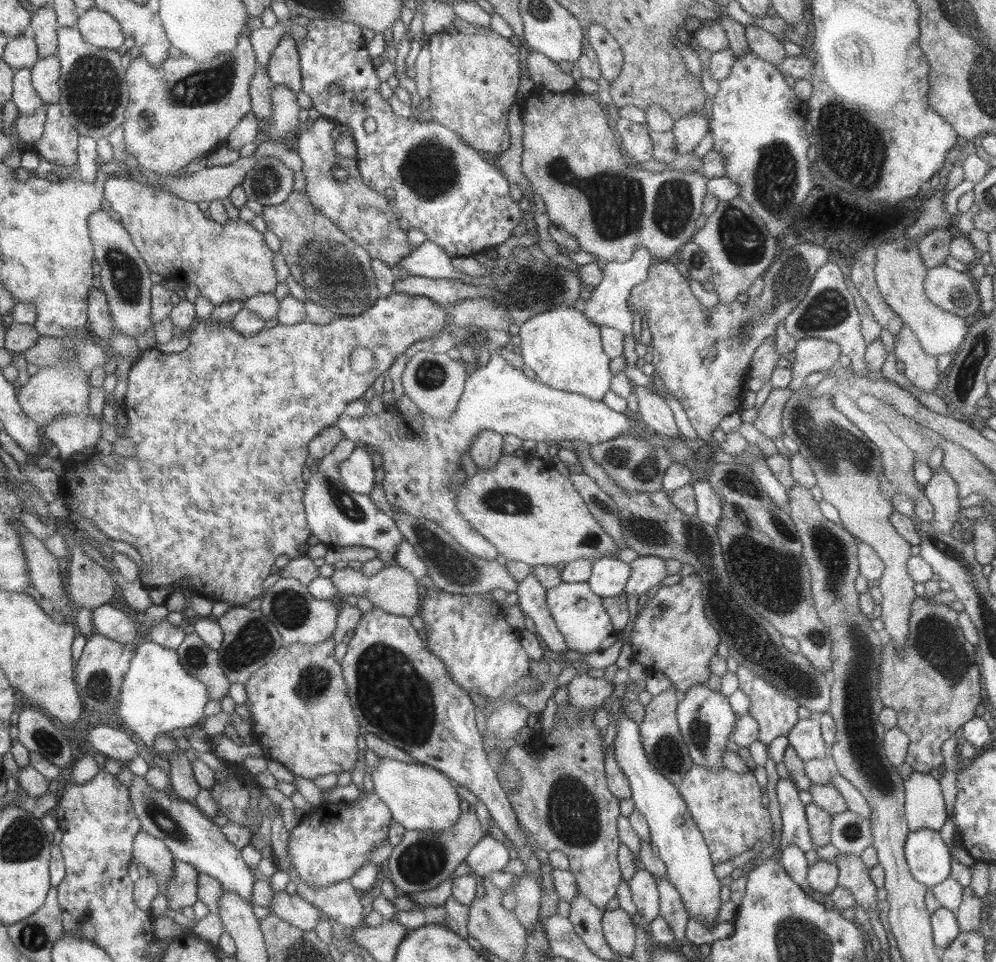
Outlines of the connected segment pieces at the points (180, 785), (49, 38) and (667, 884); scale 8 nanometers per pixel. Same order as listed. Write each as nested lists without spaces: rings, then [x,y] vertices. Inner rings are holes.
[[[179,748],[178,754],[168,755],[168,761],[170,763],[172,794],[184,801],[195,802],[194,800],[201,786],[194,778],[190,759],[188,759],[182,748]]]
[[[49,6],[38,7],[36,12],[30,14],[30,26],[34,30],[34,38],[39,58],[46,58],[57,54],[56,14]]]
[[[658,879],[657,889],[659,890],[658,917],[664,918],[664,922],[670,926],[676,940],[685,942],[689,915],[680,893],[668,879]]]

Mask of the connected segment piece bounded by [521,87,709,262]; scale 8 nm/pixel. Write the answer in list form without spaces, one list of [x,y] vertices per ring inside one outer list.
[[[542,87],[534,88],[523,106],[522,120],[524,121],[522,172],[531,182],[533,188],[536,189],[536,192],[542,196],[551,222],[562,226],[578,242],[579,248],[584,250],[584,252],[590,252],[590,254],[608,261],[626,262],[630,260],[634,249],[638,245],[642,245],[648,249],[655,261],[666,261],[675,260],[681,247],[691,242],[691,239],[697,233],[696,220],[701,215],[704,196],[707,195],[708,177],[705,177],[700,172],[692,173],[690,170],[677,171],[669,168],[661,172],[652,172],[650,169],[643,170],[642,168],[628,166],[627,162],[630,162],[630,160],[626,160],[622,156],[620,147],[616,143],[608,110],[596,97],[585,93],[578,94],[578,92],[572,92],[572,89],[568,90],[568,92],[553,93]]]

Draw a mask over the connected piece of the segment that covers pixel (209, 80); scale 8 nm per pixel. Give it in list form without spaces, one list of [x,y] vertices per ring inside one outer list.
[[[248,33],[240,34],[236,48],[199,63],[181,56],[167,58],[162,66],[152,66],[140,55],[132,60],[125,77],[129,90],[129,104],[125,110],[124,142],[126,152],[138,161],[139,169],[148,169],[157,175],[176,174],[177,170],[209,151],[224,147],[230,131],[251,111],[248,88],[257,67],[257,58]]]

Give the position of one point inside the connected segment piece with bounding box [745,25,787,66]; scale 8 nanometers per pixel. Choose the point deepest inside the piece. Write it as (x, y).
(765, 45)

